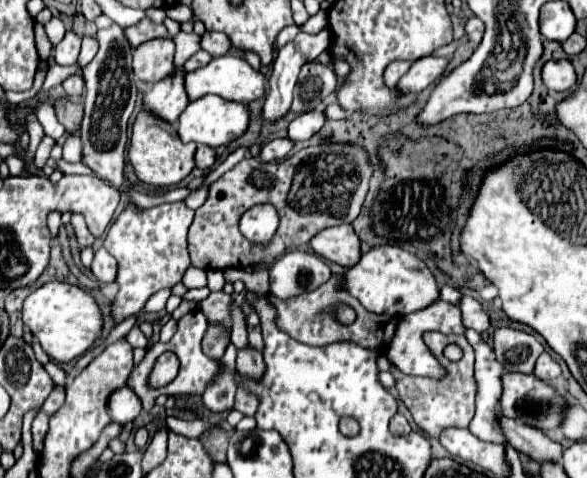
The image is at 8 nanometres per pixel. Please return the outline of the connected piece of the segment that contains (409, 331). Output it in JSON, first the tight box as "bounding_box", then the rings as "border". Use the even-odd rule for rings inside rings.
{"bounding_box":[385,300,465,376],"border":[[[437,300],[435,304],[429,304],[427,308],[419,310],[419,312],[413,312],[411,316],[403,316],[401,322],[397,324],[397,330],[395,330],[395,336],[385,352],[385,356],[389,358],[389,362],[399,368],[399,372],[407,374],[407,376],[425,376],[425,368],[423,364],[411,364],[411,354],[415,358],[421,358],[423,356],[423,334],[429,332],[429,330],[437,330],[437,332],[443,332],[443,334],[463,334],[465,328],[461,324],[461,312],[459,312],[459,306],[457,304],[447,304],[443,300]]]}

